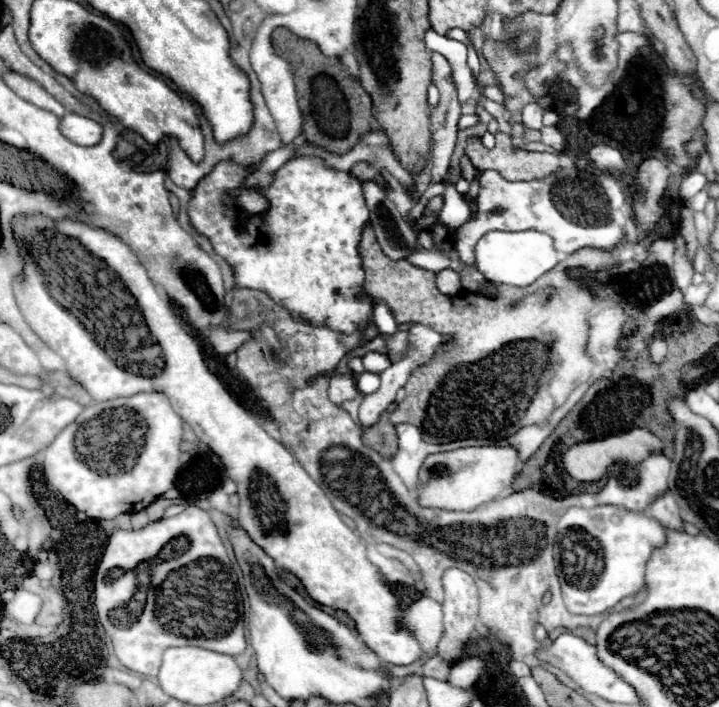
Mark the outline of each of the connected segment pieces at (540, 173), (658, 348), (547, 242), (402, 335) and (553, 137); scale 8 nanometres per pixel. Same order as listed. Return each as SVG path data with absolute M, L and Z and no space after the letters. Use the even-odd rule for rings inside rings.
M497 133L497 145L493 149L485 149L481 145L481 141L477 137L469 139L469 145L465 147L465 153L467 157L471 159L475 171L481 175L483 171L487 169L495 169L499 171L507 181L533 181L533 179L545 179L553 173L557 173L561 169L561 161L559 161L559 155L555 153L529 153L529 151L523 151L523 149L513 149L511 145L511 137L505 135L505 133Z
M655 335L649 339L649 357L655 363L661 363L667 353L667 341L661 335Z
M489 231L475 245L475 265L493 283L527 287L559 263L559 255L551 237L539 231Z
M403 327L403 331L397 331L395 335L385 335L391 361L397 361L403 355L403 349L407 349L407 331L405 329L407 327Z
M543 127L543 129L541 129L541 135L543 135L541 141L543 141L545 145L551 145L553 149L563 151L563 147L565 147L565 139L563 139L563 135L559 133L557 127Z

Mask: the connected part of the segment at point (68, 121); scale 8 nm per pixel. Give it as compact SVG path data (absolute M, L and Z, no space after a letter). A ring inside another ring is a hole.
M71 111L61 117L61 133L77 145L95 145L103 135L101 127L95 121Z

